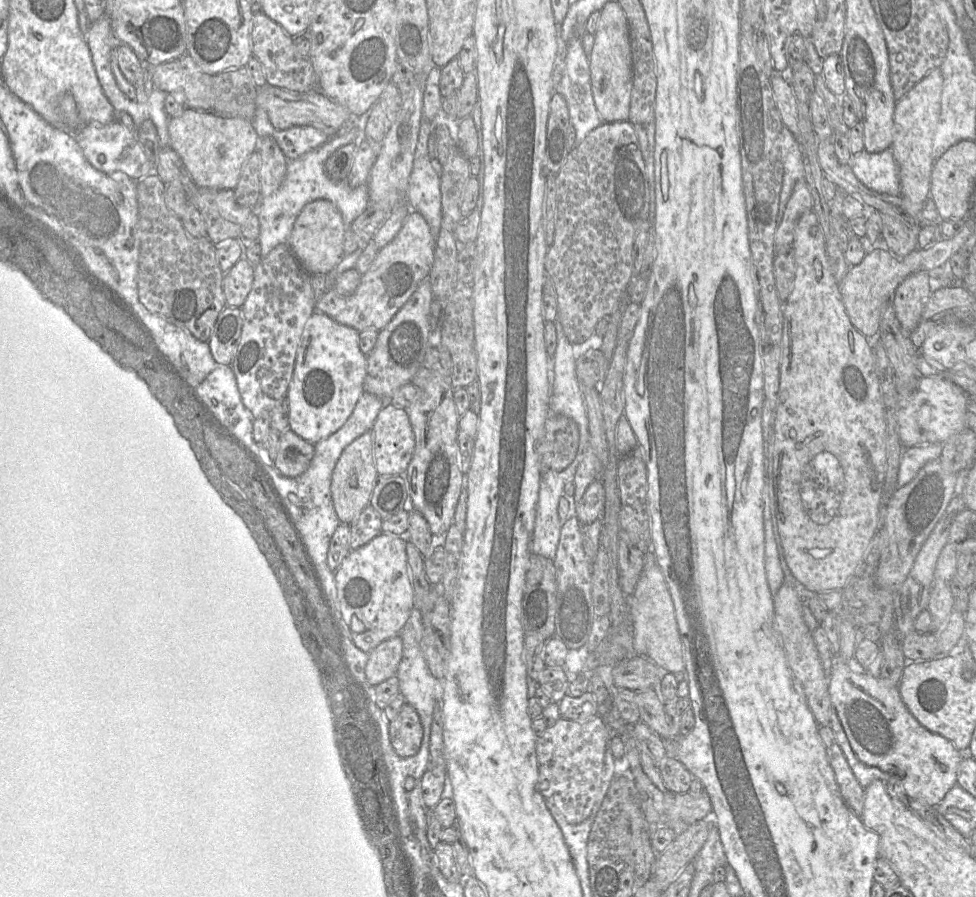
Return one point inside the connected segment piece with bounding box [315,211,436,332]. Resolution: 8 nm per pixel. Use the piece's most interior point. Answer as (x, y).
(398, 268)

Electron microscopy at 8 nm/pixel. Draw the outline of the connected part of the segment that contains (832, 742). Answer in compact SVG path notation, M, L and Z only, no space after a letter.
M819 726L818 732L825 745L829 763L834 771L844 802L853 813L861 817L865 800L865 788L861 786L853 774L831 726Z

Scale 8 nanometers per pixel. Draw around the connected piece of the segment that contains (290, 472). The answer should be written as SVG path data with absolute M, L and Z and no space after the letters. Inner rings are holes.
M292 430L279 434L278 452L274 464L289 478L303 474L314 456L314 445L300 438Z

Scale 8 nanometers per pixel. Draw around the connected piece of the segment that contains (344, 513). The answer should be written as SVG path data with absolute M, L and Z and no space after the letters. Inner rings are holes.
M368 431L344 449L333 471L331 493L334 509L340 523L351 524L370 504L377 476L372 432Z

